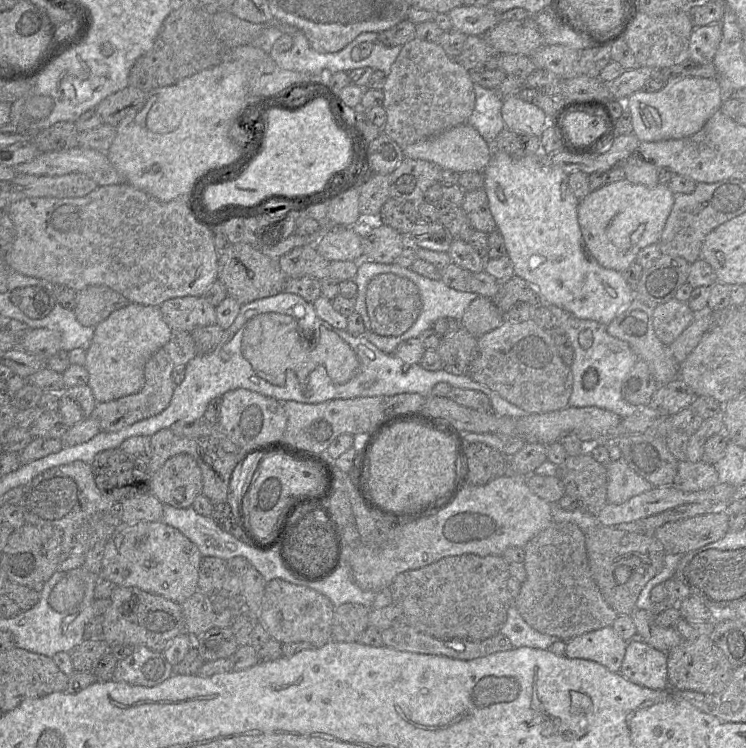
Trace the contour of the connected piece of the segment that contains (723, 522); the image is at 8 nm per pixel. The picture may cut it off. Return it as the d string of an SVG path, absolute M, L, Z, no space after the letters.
M724 508L669 522L659 527L654 536L668 554L684 555L722 539L729 531L728 515Z

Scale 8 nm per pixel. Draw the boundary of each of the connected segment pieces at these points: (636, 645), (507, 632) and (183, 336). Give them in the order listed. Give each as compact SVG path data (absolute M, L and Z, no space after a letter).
M643 640L627 642L626 653L619 673L626 680L654 690L669 690L667 654Z
M513 605L508 609L507 619L501 634L506 636L514 648L530 647L549 649L558 638L542 634L528 625Z
M171 331L169 341L155 352L145 364L144 385L137 393L109 402L97 402L91 417L99 422L100 431L117 432L124 427L162 412L169 405L176 386L172 380L173 370L179 366L186 366L195 356L196 346L191 332Z

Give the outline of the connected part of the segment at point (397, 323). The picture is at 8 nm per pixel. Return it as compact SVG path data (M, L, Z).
M381 273L368 284L366 307L371 331L383 336L399 336L409 330L420 316L422 296L418 286L410 279L394 273Z

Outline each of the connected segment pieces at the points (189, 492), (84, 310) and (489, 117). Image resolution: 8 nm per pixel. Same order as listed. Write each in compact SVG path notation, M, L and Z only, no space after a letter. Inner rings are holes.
M186 453L170 457L155 473L150 474L148 491L163 504L176 508L192 506L195 498L202 493L202 472L196 459Z
M89 286L77 292L73 312L81 325L95 328L128 303L122 294L107 286Z
M473 82L473 88L476 98L475 107L467 123L493 145L499 133L505 128L501 114L503 98L497 90L484 88L478 83Z

